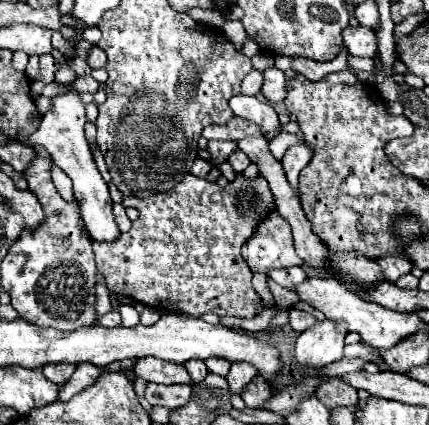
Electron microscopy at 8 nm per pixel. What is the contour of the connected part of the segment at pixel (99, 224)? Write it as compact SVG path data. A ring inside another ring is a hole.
M71 90L63 96L53 96L51 108L45 112L43 122L37 128L37 132L31 134L27 146L29 144L43 146L51 154L53 164L59 166L73 180L73 194L81 206L81 218L83 218L85 228L89 230L91 238L97 242L113 242L119 236L119 228L117 228L113 212L111 212L113 202L109 196L109 188L95 166L93 154L89 150L85 134L83 134L83 126L85 126L85 104L83 104L79 92Z

